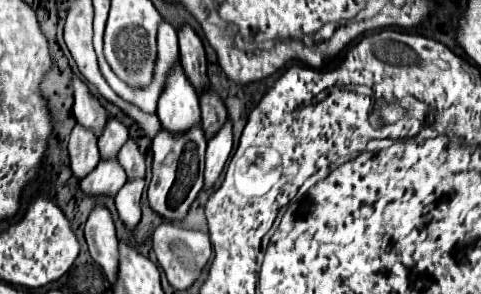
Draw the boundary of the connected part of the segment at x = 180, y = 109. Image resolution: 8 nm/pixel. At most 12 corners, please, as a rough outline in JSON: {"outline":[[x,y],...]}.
{"outline":[[179,60],[157,102],[161,126],[185,132],[201,120],[197,90]]}

